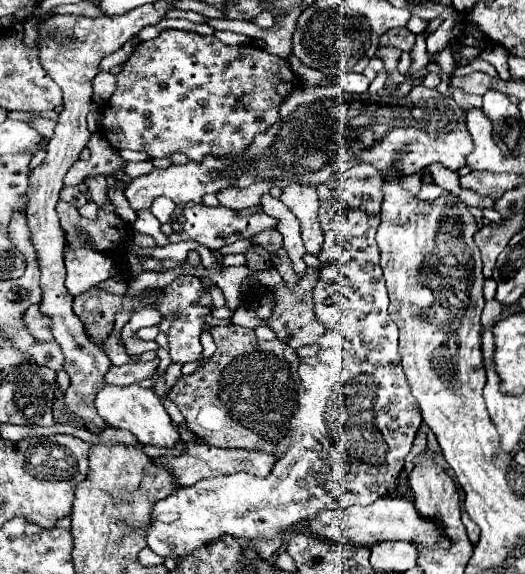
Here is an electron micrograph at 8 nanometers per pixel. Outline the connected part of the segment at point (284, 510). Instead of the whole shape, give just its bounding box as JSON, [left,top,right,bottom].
[146,162,422,558]

